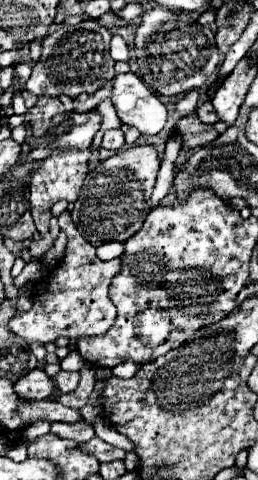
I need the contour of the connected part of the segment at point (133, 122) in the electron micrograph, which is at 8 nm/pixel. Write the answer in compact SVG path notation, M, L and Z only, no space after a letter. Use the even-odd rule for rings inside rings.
M133 72L115 76L111 100L123 124L137 128L141 134L159 134L167 122L167 108Z

